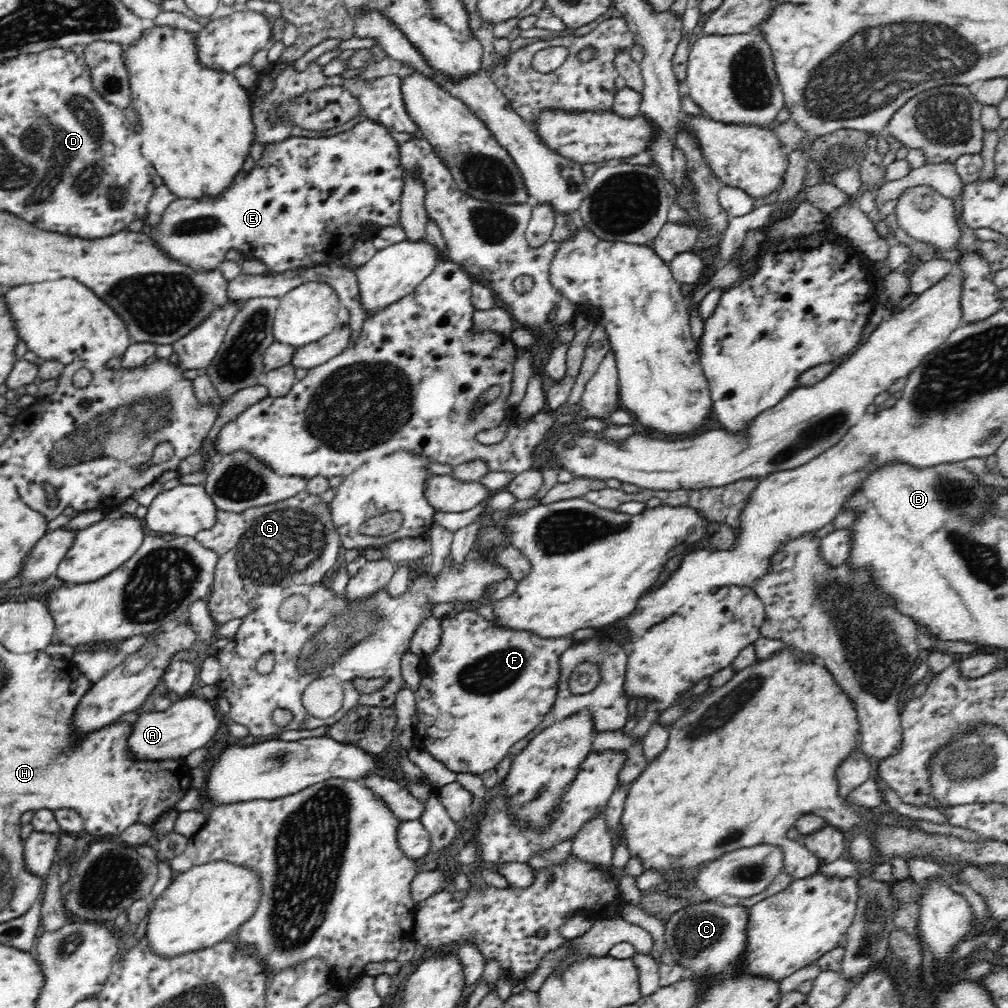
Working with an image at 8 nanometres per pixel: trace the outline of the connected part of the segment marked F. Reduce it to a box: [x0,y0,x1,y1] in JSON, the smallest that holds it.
[412,611,572,776]

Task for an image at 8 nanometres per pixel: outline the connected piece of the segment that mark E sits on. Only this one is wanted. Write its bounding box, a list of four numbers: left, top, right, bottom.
[142,120,405,274]

